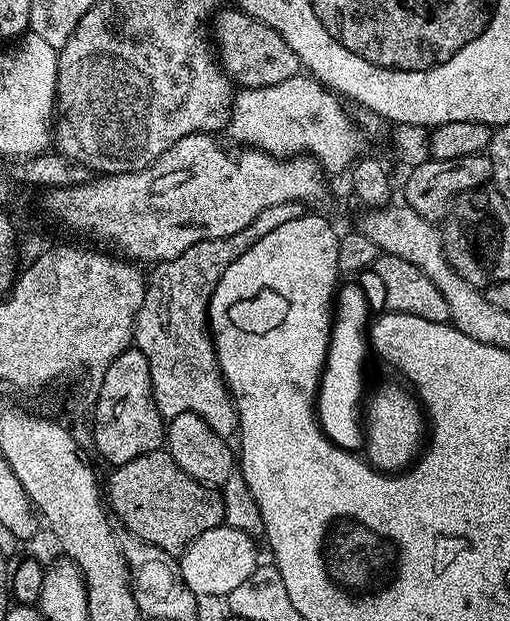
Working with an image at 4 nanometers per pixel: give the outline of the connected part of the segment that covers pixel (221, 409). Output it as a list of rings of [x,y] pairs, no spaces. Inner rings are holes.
[[[282,202],[267,206],[262,208],[262,212],[258,212],[258,216],[254,216],[254,220],[250,220],[250,224],[246,224],[246,228],[242,228],[242,232],[234,232],[234,236],[229,238],[202,240],[186,248],[182,256],[169,262],[161,262],[153,269],[156,271],[150,274],[146,282],[144,303],[136,313],[134,346],[142,352],[142,356],[146,356],[150,364],[152,395],[158,412],[165,420],[178,416],[182,412],[194,412],[202,416],[202,420],[206,420],[206,424],[210,424],[210,428],[214,428],[214,432],[221,434],[225,440],[231,439],[231,434],[233,437],[237,433],[236,407],[228,392],[228,384],[224,381],[223,374],[220,373],[220,365],[216,359],[216,344],[208,325],[208,302],[212,298],[222,272],[226,272],[226,268],[230,268],[230,264],[238,260],[238,256],[242,256],[246,248],[258,244],[262,236],[274,232],[274,228],[286,224],[286,220],[294,220],[304,213],[306,213],[306,206],[303,202]]]

